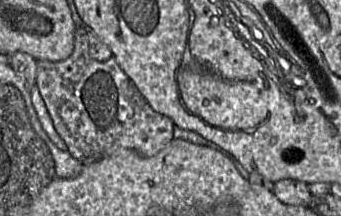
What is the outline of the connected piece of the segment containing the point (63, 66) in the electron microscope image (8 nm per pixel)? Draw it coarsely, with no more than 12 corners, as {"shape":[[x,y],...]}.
{"shape":[[113,56],[37,61],[55,131],[83,164],[123,150],[154,156],[173,121]]}

